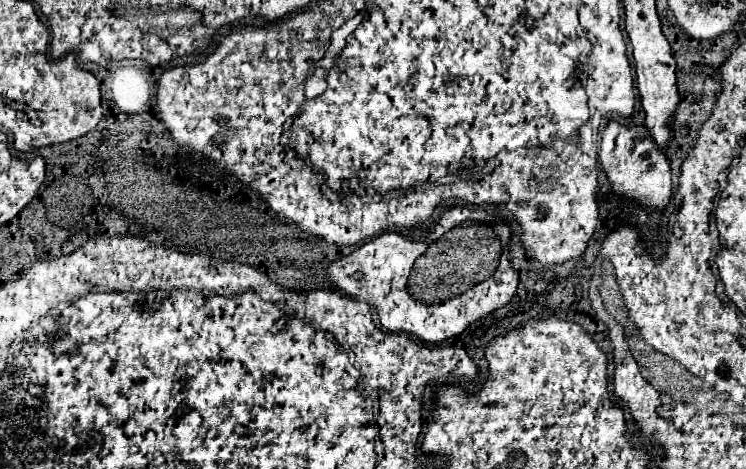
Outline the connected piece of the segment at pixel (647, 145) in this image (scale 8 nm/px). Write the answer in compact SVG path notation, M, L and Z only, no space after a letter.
M610 121L602 131L600 163L614 185L614 191L626 201L638 201L650 207L664 209L670 199L670 165L664 153L654 143L650 131L644 125L626 127L618 121Z

